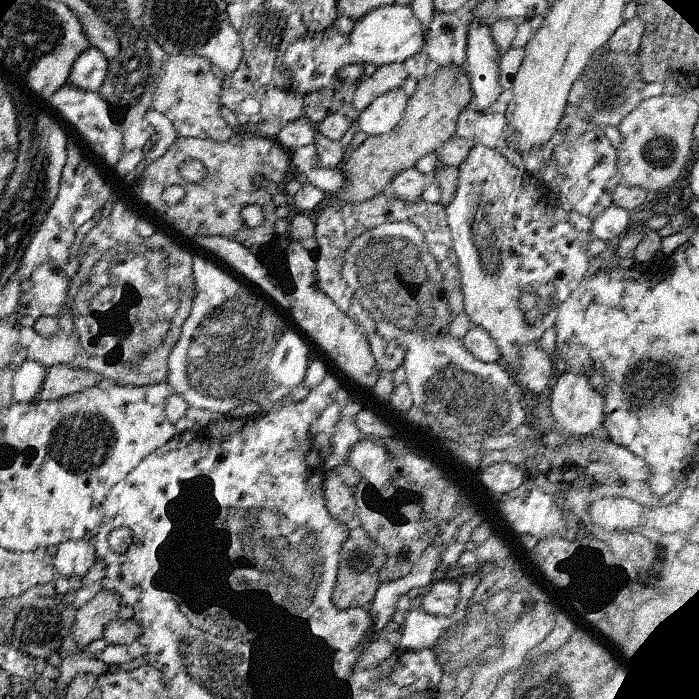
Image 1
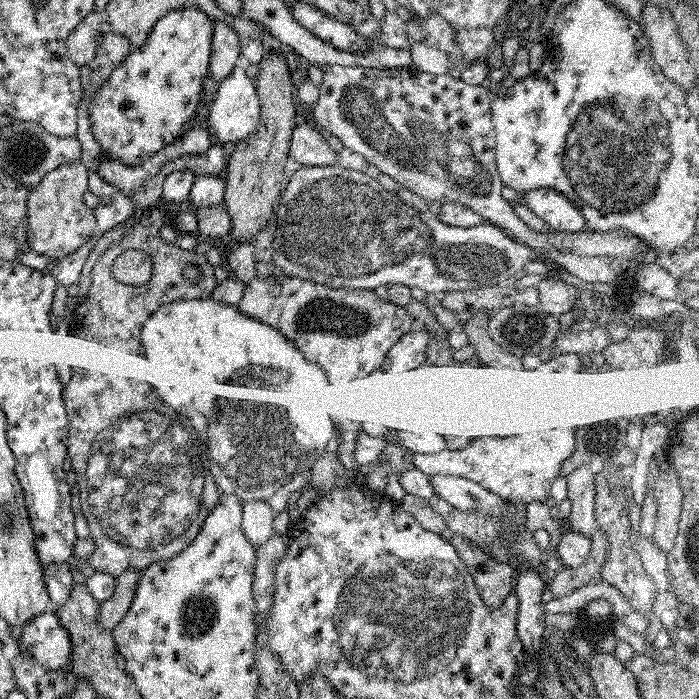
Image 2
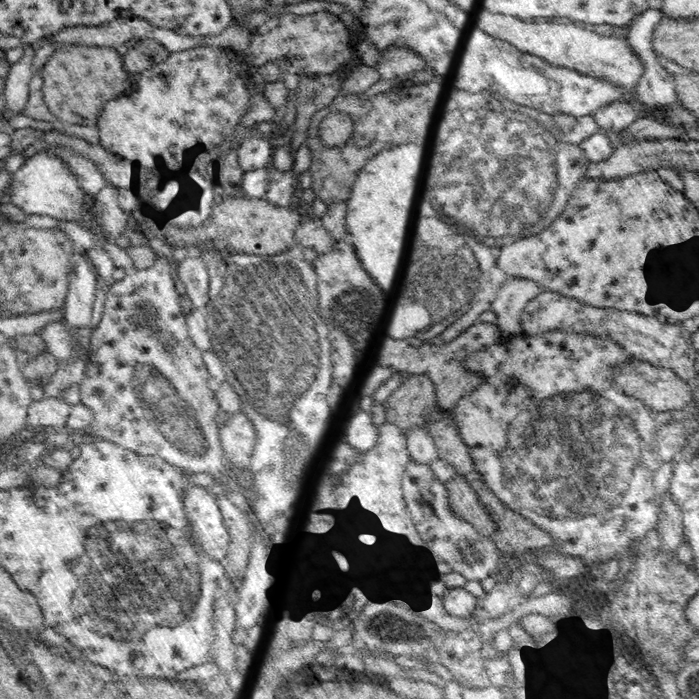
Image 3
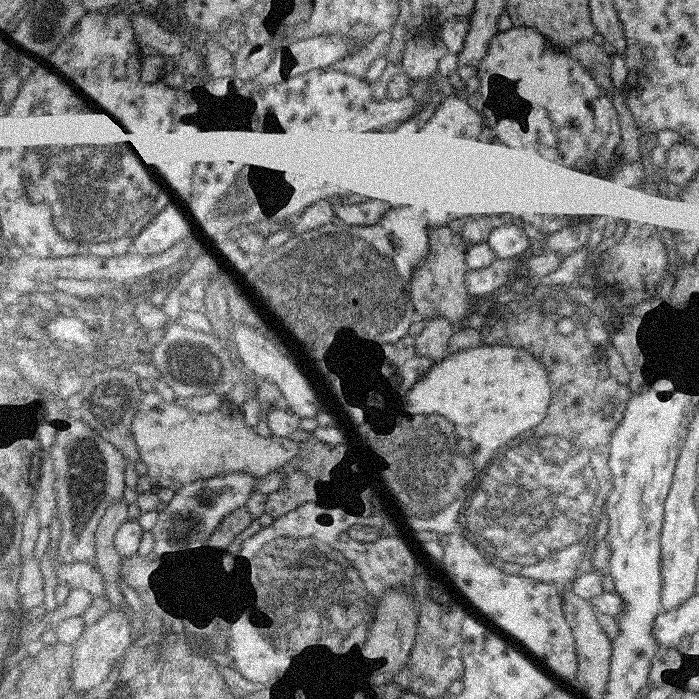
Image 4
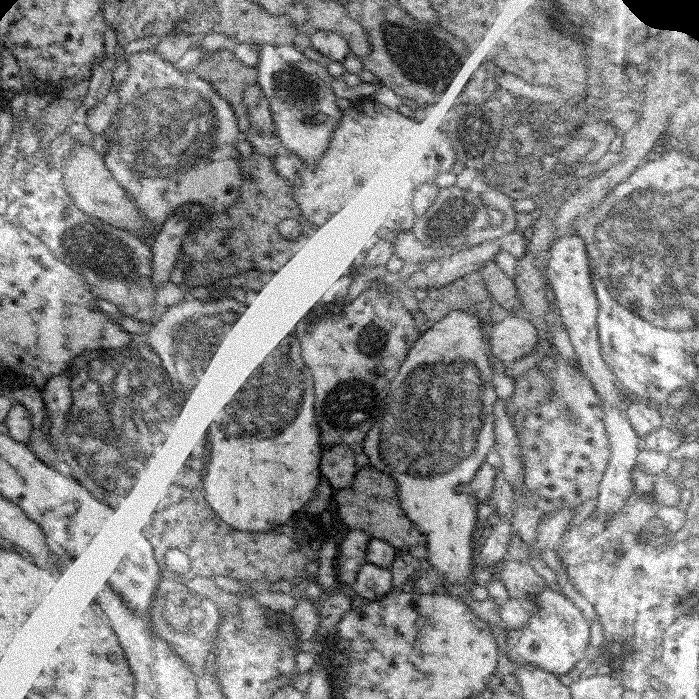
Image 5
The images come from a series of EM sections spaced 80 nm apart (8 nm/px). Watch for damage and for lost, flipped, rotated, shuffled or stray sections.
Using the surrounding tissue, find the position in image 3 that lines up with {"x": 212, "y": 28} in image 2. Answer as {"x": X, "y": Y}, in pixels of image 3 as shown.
{"x": 112, "y": 156}

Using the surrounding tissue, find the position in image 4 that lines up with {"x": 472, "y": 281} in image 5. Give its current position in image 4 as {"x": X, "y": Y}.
{"x": 236, "y": 303}

